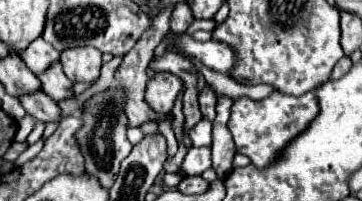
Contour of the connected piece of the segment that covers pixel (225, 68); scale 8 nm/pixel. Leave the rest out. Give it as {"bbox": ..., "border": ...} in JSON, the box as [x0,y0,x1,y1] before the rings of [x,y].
{"bbox":[164,35,236,77],"border":[[[182,35],[182,37],[174,37],[174,39],[164,39],[168,43],[168,49],[180,49],[186,55],[198,59],[204,67],[224,73],[230,77],[230,69],[236,63],[236,55],[234,49],[226,43],[218,43],[214,39],[208,41],[196,41],[192,35]]]}

